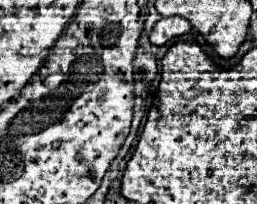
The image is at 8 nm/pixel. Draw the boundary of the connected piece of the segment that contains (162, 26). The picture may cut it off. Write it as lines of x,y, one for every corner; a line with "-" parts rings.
166,17
166,19
160,19
154,29
150,31
148,39
152,45
166,45
168,41
180,37
180,35
186,35
190,33
190,23
186,19
180,19
180,17

